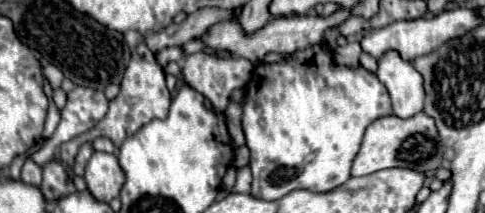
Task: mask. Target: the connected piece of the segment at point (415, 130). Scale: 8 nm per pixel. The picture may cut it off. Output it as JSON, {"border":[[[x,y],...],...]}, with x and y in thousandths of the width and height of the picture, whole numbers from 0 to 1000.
{"border":[[[868,521],[839,559],[827,559],[819,540],[794,540],[769,568],[761,606],[753,615],[744,700],[728,756],[724,822],[744,831],[744,822],[761,822],[761,812],[798,793],[798,784],[839,784],[864,812],[885,812],[909,784],[913,718],[918,718],[918,690],[905,653],[897,559],[885,549],[880,531]]]}

